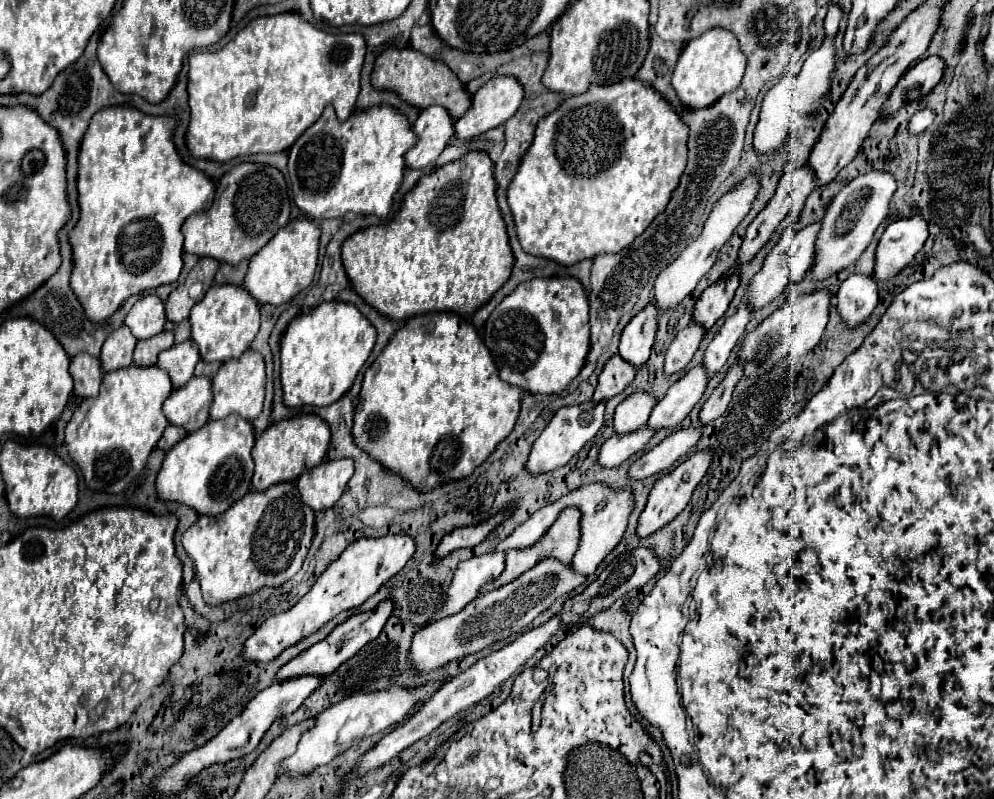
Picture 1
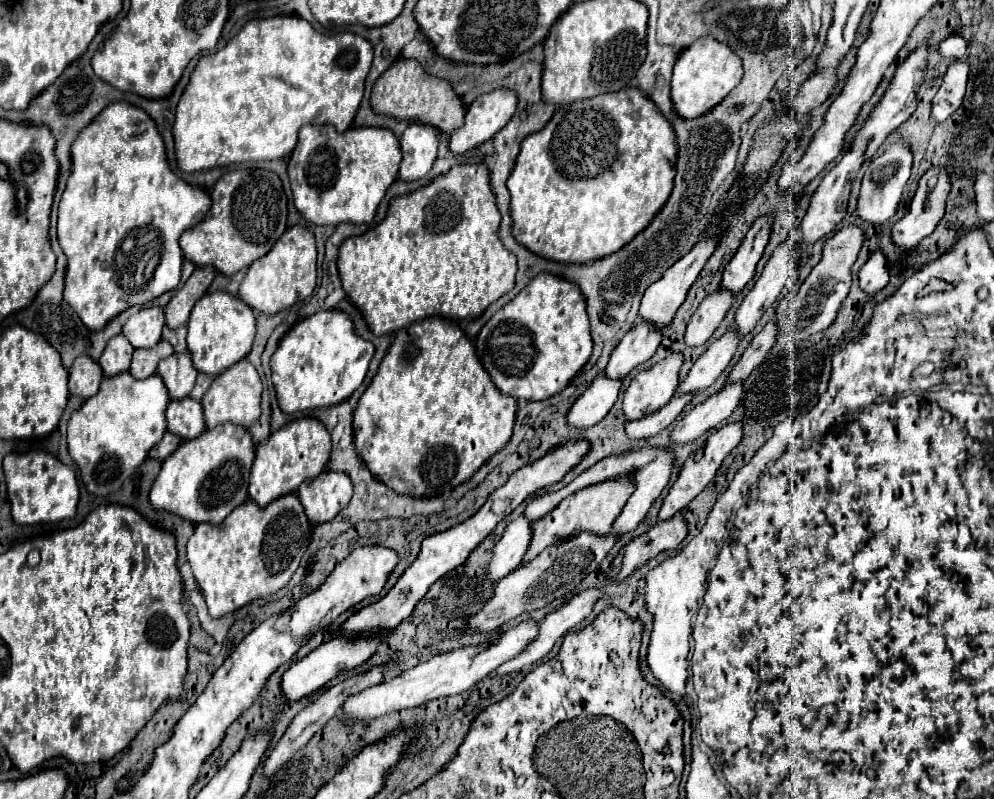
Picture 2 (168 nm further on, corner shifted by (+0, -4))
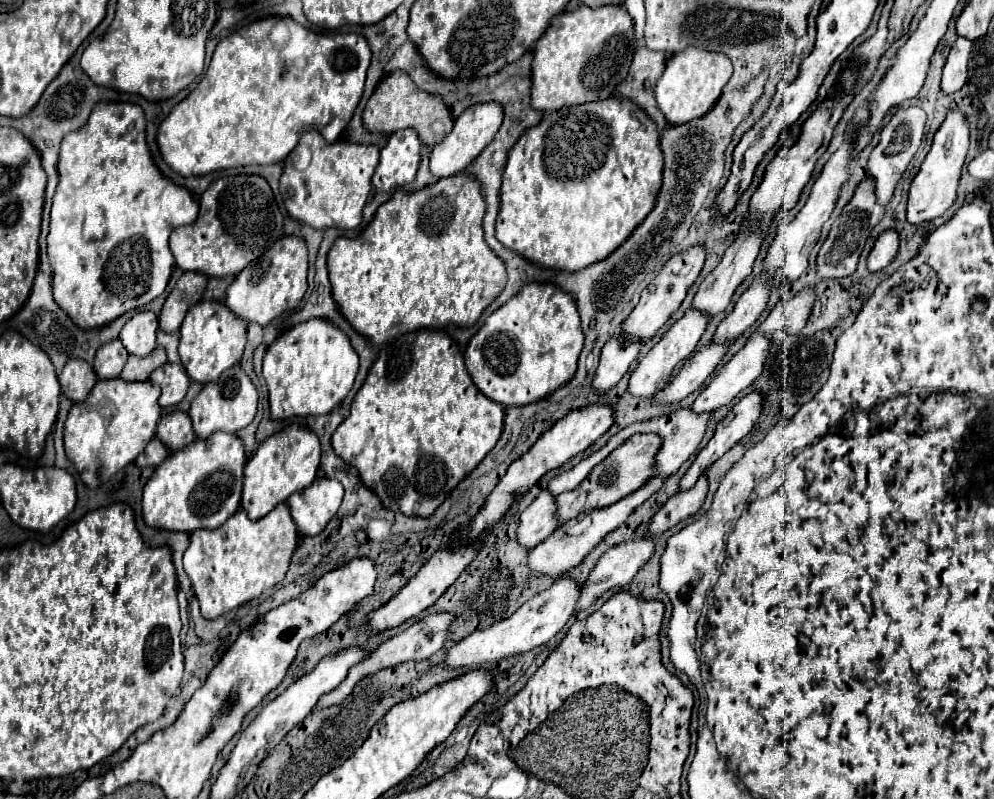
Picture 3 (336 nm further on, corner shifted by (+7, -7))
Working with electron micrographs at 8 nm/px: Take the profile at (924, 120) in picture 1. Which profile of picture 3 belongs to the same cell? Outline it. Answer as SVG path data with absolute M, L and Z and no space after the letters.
M957 39L951 47L951 53L947 57L947 63L943 67L943 79L941 79L941 93L951 95L961 91L967 79L967 63L969 63L971 43L965 39Z

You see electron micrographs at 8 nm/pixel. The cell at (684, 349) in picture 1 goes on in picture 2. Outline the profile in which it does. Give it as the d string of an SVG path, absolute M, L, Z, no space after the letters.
M718 288L716 292L708 294L700 302L698 310L694 312L692 320L686 326L686 344L688 346L704 344L714 334L714 330L720 326L722 318L726 316L726 312L732 306L732 302L734 302L734 292L730 292L730 290Z

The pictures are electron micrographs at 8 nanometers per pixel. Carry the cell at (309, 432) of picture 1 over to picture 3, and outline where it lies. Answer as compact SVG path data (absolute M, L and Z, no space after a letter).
M289 425L283 431L267 437L245 465L241 507L247 511L249 519L265 517L275 509L277 503L287 501L291 493L295 493L297 489L305 489L305 485L311 485L317 477L319 455L321 445L317 441L317 435L307 427Z

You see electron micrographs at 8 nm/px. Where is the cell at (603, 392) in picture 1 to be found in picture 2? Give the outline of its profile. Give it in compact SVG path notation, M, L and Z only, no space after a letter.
M638 320L634 328L626 332L620 344L612 350L610 362L606 366L606 376L624 378L632 368L650 360L662 342L662 334L664 328L658 328L646 320Z

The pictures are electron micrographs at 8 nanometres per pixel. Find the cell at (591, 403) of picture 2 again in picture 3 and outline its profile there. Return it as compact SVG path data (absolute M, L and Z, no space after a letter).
M613 337L601 351L601 359L591 383L593 393L603 395L609 389L613 389L629 371L629 365L633 363L641 347L643 343L639 341L621 341L619 337Z

